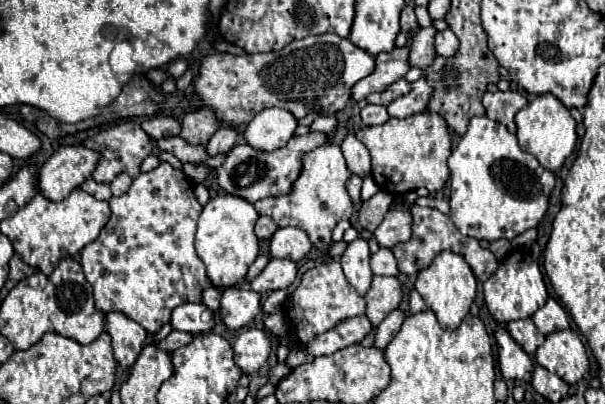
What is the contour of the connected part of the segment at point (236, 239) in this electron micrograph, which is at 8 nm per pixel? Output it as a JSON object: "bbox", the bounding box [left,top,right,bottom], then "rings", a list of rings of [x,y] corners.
{"bbox":[195,195,259,287],"rings":[[[217,195],[203,207],[203,213],[197,221],[195,249],[207,267],[207,277],[213,287],[231,287],[245,279],[249,265],[259,255],[259,239],[253,231],[257,219],[259,215],[255,207],[233,195]]]}

